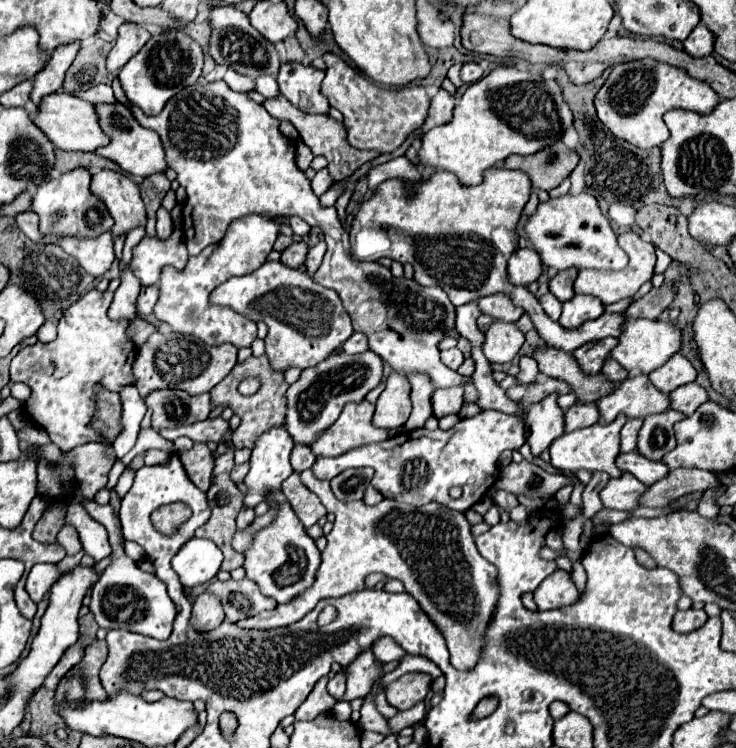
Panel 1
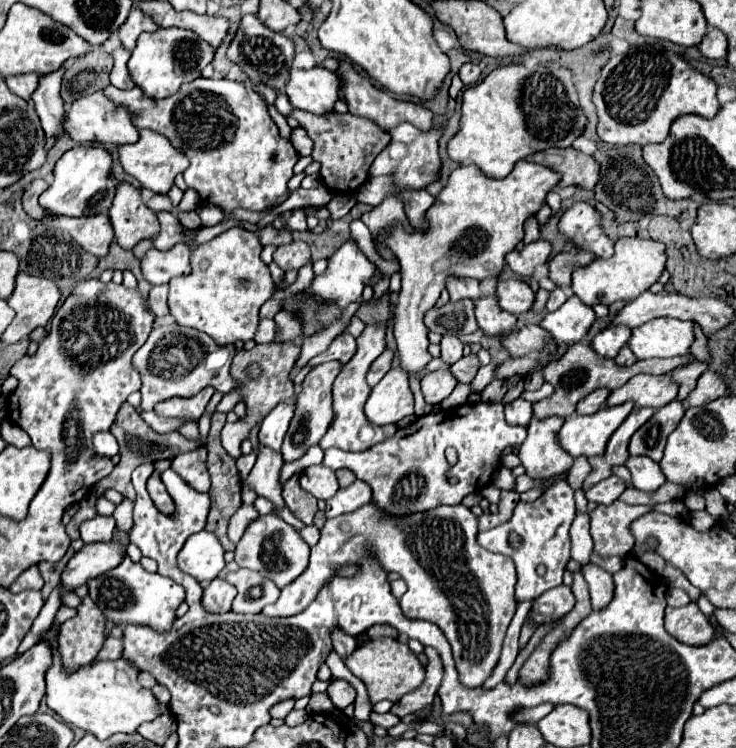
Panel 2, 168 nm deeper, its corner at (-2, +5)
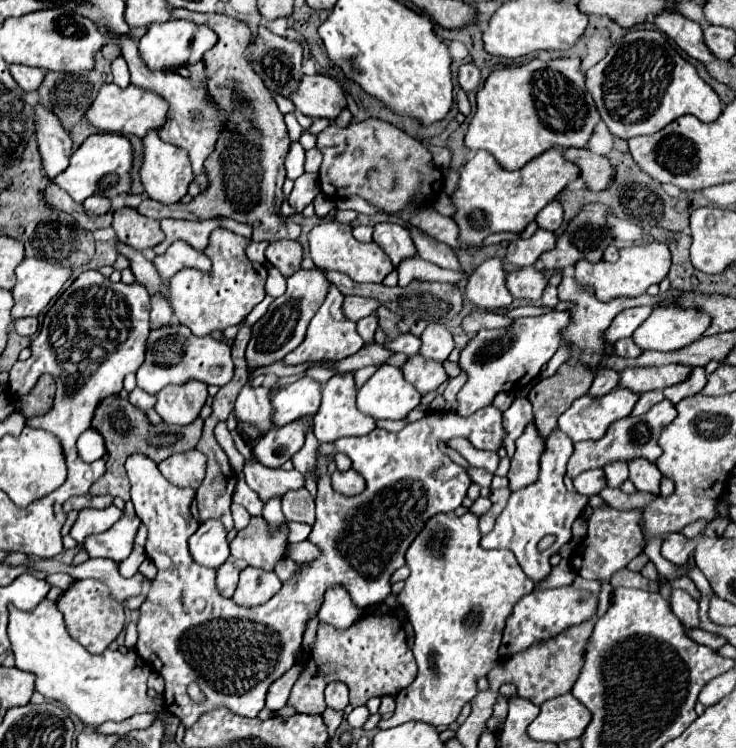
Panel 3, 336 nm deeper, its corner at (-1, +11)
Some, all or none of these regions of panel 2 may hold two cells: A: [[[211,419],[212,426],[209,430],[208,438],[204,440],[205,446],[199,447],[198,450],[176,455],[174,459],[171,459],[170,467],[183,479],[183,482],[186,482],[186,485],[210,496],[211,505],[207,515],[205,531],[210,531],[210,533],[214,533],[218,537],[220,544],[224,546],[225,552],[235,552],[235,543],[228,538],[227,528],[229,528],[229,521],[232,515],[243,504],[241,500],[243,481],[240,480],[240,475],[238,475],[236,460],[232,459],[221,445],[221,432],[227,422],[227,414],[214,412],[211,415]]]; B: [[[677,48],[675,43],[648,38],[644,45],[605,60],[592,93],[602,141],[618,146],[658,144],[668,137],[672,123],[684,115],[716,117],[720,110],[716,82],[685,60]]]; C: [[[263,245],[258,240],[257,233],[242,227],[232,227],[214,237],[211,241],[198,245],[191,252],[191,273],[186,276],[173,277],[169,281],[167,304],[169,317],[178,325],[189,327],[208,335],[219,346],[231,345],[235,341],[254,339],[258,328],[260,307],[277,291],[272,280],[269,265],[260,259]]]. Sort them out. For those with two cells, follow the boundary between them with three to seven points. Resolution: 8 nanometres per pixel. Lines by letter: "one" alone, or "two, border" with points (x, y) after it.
A: two, border (205, 446), (205, 462), (210, 479), (207, 492)
B: one
C: one

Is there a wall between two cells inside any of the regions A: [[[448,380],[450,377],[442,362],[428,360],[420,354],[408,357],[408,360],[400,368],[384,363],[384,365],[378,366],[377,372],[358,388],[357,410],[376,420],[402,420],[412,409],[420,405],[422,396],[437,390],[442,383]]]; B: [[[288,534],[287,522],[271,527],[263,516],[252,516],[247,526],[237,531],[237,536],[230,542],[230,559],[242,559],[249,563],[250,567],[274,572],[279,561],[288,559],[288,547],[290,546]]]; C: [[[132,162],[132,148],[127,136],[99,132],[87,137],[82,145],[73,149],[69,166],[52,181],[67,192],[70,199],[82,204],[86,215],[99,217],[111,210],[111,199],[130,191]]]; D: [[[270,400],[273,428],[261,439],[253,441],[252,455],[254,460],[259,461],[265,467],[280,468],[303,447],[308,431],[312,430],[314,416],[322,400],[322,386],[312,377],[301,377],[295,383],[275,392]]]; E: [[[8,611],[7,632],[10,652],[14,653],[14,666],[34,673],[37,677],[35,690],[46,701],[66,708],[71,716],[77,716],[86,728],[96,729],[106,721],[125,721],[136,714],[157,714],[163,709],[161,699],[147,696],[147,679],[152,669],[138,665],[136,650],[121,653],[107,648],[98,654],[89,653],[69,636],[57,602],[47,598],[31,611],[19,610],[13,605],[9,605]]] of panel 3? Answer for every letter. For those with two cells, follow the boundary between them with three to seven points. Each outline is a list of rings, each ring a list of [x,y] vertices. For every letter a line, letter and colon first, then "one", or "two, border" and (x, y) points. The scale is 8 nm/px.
A: two, border (400, 367), (402, 375), (421, 396)
B: one
C: two, border (110, 200), (104, 196), (92, 194), (82, 204)
D: two, border (313, 416), (303, 415), (288, 423), (273, 427)
E: one

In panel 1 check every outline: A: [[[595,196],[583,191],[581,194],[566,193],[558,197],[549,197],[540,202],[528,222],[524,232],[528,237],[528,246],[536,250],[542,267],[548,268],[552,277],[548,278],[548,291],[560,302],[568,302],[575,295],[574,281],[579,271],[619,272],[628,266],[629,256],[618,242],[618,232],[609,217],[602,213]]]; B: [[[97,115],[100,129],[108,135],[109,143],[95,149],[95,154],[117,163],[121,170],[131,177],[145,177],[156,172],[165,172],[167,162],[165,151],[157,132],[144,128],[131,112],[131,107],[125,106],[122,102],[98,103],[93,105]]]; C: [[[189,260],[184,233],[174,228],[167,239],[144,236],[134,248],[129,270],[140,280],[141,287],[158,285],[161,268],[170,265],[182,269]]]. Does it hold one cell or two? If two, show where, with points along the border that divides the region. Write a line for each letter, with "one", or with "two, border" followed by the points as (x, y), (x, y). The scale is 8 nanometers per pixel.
A: two, border (578, 271), (574, 267), (570, 267), (552, 274)
B: one
C: one

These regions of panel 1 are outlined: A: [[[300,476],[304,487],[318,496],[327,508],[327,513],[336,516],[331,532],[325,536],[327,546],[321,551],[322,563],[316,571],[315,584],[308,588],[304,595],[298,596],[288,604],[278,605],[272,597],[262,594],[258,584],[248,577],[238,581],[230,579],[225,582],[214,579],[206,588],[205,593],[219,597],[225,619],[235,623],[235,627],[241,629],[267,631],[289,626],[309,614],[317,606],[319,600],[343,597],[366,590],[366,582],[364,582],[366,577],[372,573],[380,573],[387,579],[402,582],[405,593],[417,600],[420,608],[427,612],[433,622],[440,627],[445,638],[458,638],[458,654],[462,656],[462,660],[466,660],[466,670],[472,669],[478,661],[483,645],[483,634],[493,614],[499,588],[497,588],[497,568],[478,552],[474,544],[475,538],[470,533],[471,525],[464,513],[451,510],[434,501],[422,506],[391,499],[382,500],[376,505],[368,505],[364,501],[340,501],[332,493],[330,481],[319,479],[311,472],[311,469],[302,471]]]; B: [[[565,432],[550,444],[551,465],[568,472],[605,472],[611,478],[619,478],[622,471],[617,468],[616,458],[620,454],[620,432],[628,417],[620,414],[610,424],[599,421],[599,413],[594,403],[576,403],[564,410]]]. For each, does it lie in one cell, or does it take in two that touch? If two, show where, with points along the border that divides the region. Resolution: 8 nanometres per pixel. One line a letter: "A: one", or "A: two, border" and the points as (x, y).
A: two, border (278, 605), (271, 610), (260, 611), (235, 623)
B: two, border (598, 421), (585, 427), (579, 427), (574, 431), (565, 432)

